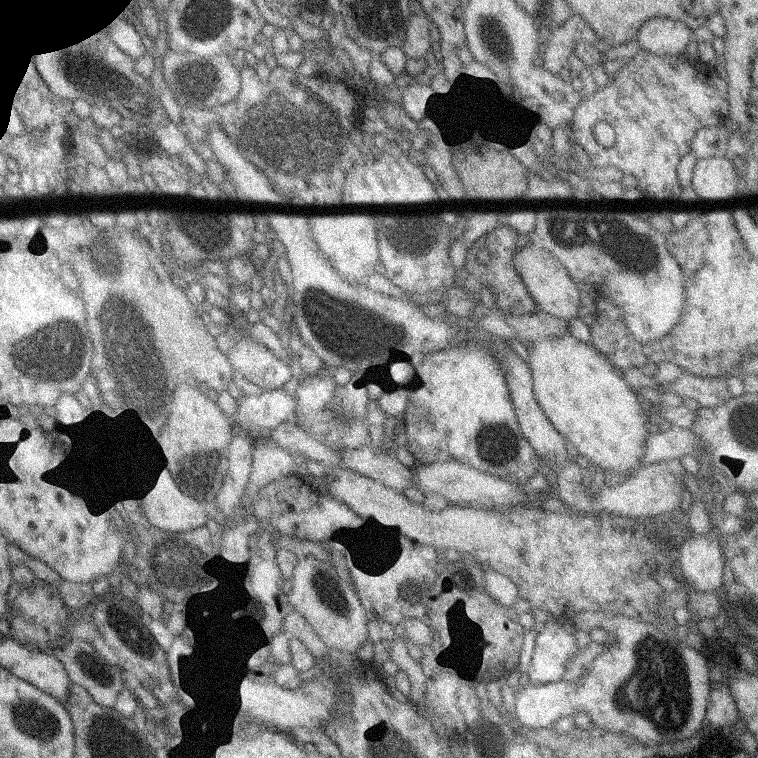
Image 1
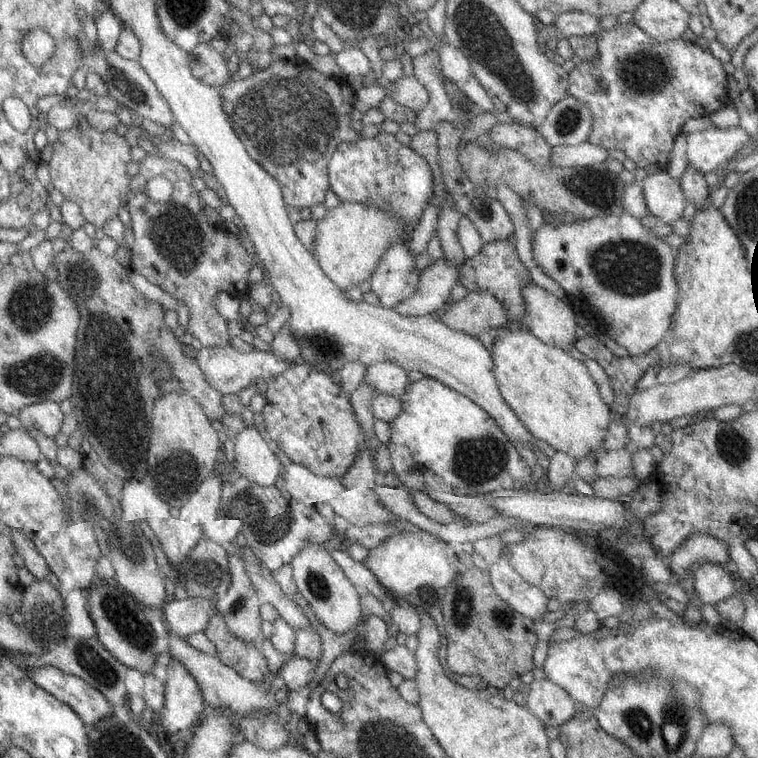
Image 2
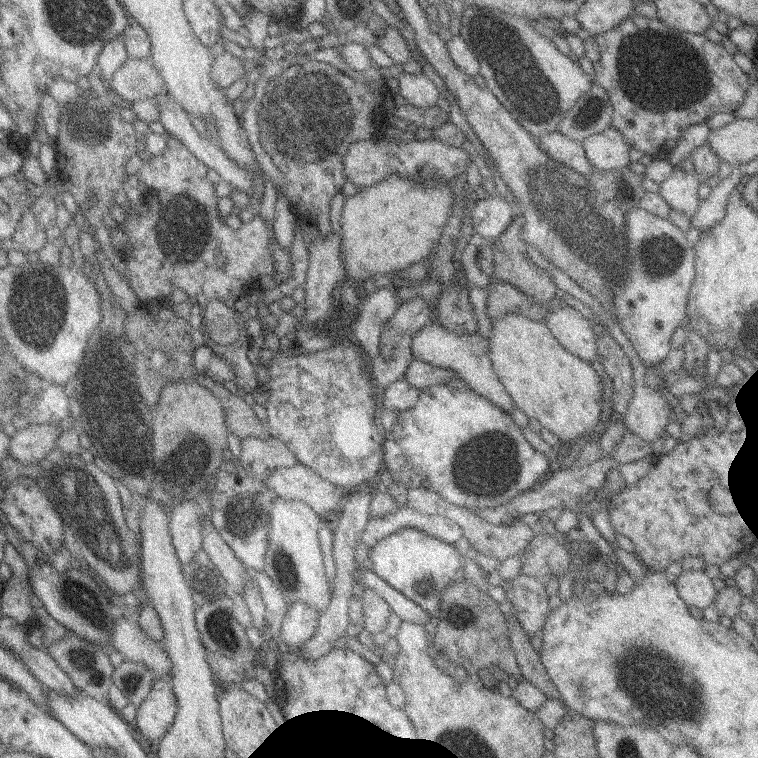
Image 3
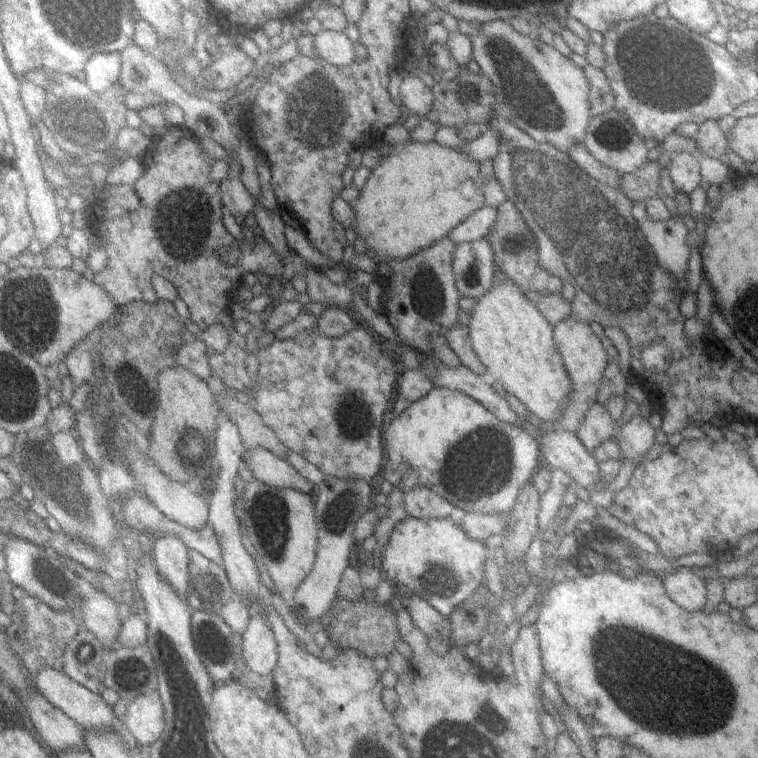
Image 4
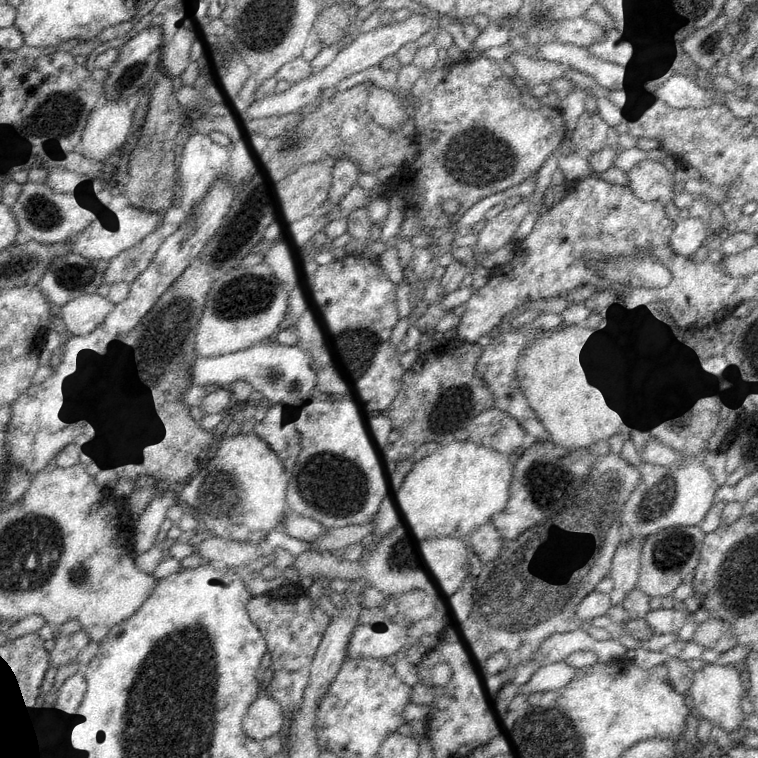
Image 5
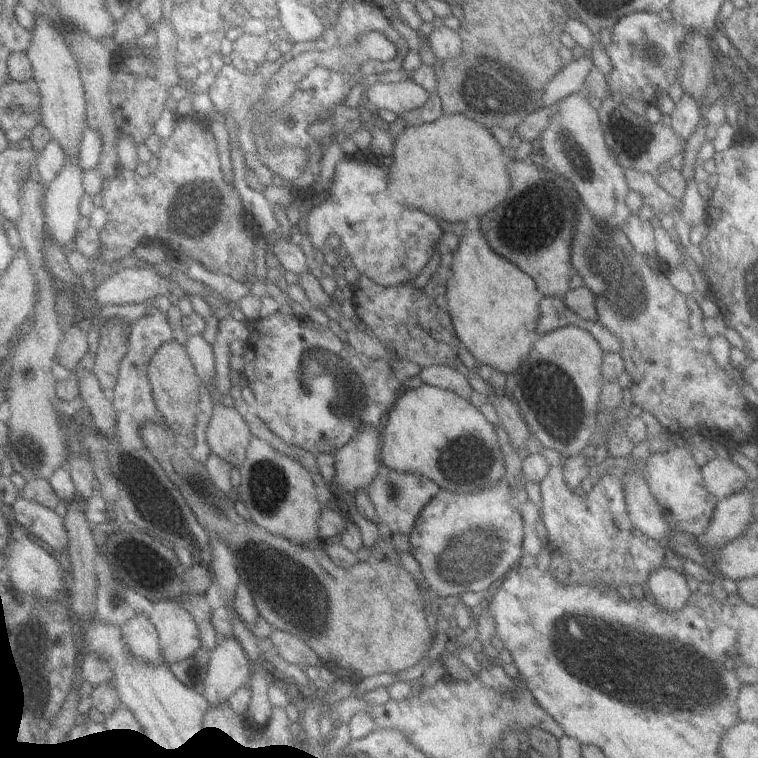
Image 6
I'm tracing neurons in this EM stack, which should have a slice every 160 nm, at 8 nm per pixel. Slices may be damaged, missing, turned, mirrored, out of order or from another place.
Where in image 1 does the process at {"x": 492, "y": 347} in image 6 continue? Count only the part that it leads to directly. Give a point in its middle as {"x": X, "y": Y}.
{"x": 583, "y": 395}

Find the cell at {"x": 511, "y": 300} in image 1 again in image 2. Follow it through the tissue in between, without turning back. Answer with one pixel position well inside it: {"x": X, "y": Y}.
{"x": 496, "y": 269}

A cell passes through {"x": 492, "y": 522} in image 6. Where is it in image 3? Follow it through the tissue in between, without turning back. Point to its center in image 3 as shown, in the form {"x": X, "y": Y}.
{"x": 417, "y": 565}

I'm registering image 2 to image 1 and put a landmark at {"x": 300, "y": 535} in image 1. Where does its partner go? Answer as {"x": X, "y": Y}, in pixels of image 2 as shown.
{"x": 313, "y": 542}

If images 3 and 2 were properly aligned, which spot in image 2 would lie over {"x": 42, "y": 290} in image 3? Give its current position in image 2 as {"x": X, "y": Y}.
{"x": 29, "y": 290}

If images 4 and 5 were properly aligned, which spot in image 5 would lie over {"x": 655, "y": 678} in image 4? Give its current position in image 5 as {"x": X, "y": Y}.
{"x": 167, "y": 719}

